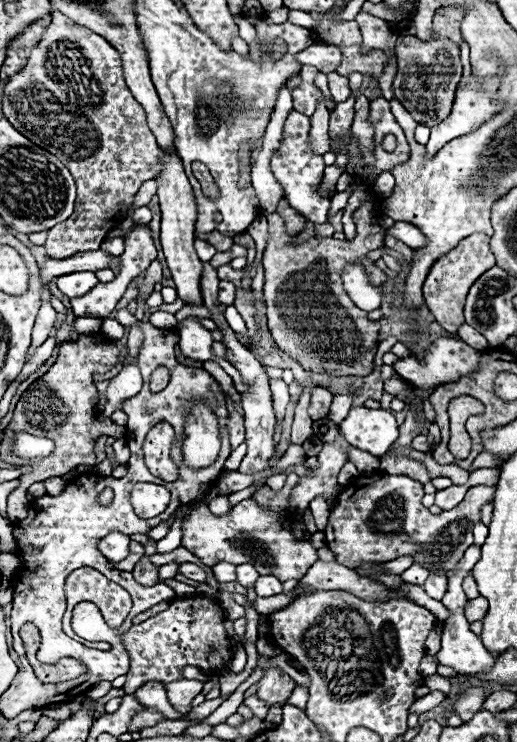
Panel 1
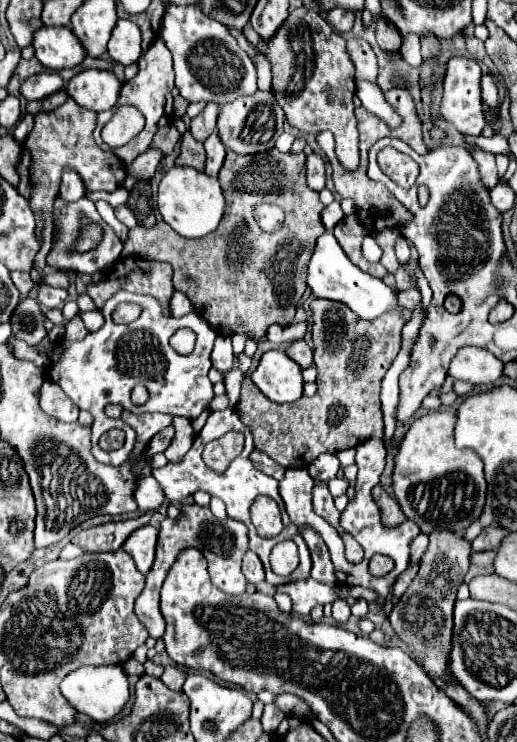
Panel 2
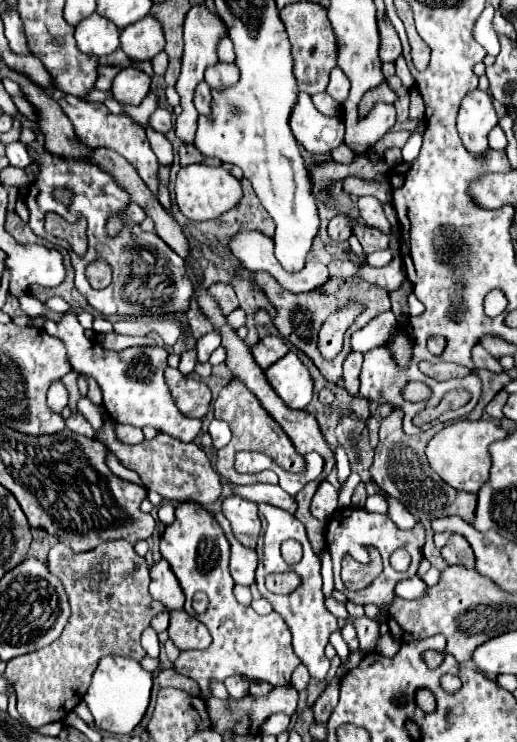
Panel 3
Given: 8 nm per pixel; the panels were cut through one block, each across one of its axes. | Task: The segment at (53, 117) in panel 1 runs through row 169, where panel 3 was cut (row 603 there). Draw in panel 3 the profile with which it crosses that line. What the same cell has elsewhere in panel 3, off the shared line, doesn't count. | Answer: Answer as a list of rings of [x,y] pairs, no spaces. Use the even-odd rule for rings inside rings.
[[[112,540],[88,552],[72,552],[66,544],[58,542],[48,552],[46,566],[60,578],[72,614],[60,638],[50,646],[6,662],[6,678],[14,684],[18,696],[18,714],[30,726],[66,720],[86,694],[100,658],[110,654],[142,660],[146,652],[140,646],[140,636],[150,626],[150,620],[166,610],[148,592],[150,576],[146,560],[126,540]]]

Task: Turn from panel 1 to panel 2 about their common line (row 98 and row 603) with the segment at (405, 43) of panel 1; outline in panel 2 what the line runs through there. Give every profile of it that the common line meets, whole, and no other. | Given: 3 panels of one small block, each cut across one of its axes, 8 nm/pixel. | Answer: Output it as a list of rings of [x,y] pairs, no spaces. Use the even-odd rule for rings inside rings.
[[[448,530],[432,532],[428,550],[420,560],[420,570],[416,578],[412,580],[400,602],[388,614],[394,632],[406,642],[412,656],[416,660],[422,660],[428,674],[434,674],[438,678],[448,676],[446,662],[452,638],[452,608],[456,600],[456,590],[464,582],[464,574],[468,572],[470,554],[472,548],[468,540]]]

